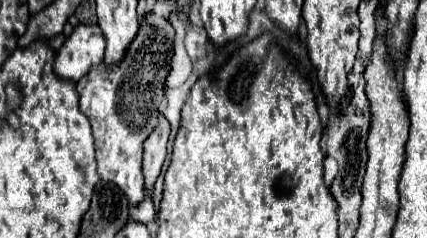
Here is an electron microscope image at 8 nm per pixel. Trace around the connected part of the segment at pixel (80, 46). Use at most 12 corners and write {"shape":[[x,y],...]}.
{"shape":[[78,25],[60,47],[54,73],[80,81],[102,63],[96,25]]}

